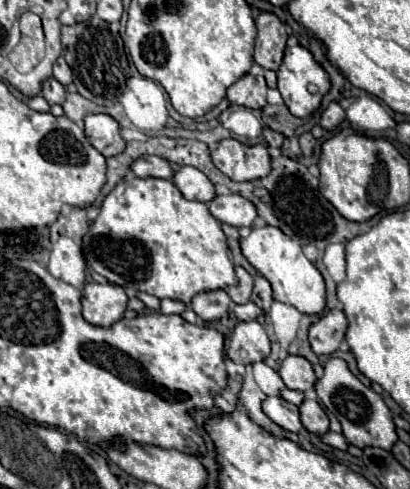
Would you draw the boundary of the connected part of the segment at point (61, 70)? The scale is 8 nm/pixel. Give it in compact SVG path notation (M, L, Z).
M58 57L56 65L54 65L54 79L56 79L58 83L62 83L64 87L72 83L72 71L70 71L68 63L64 61L64 57Z

